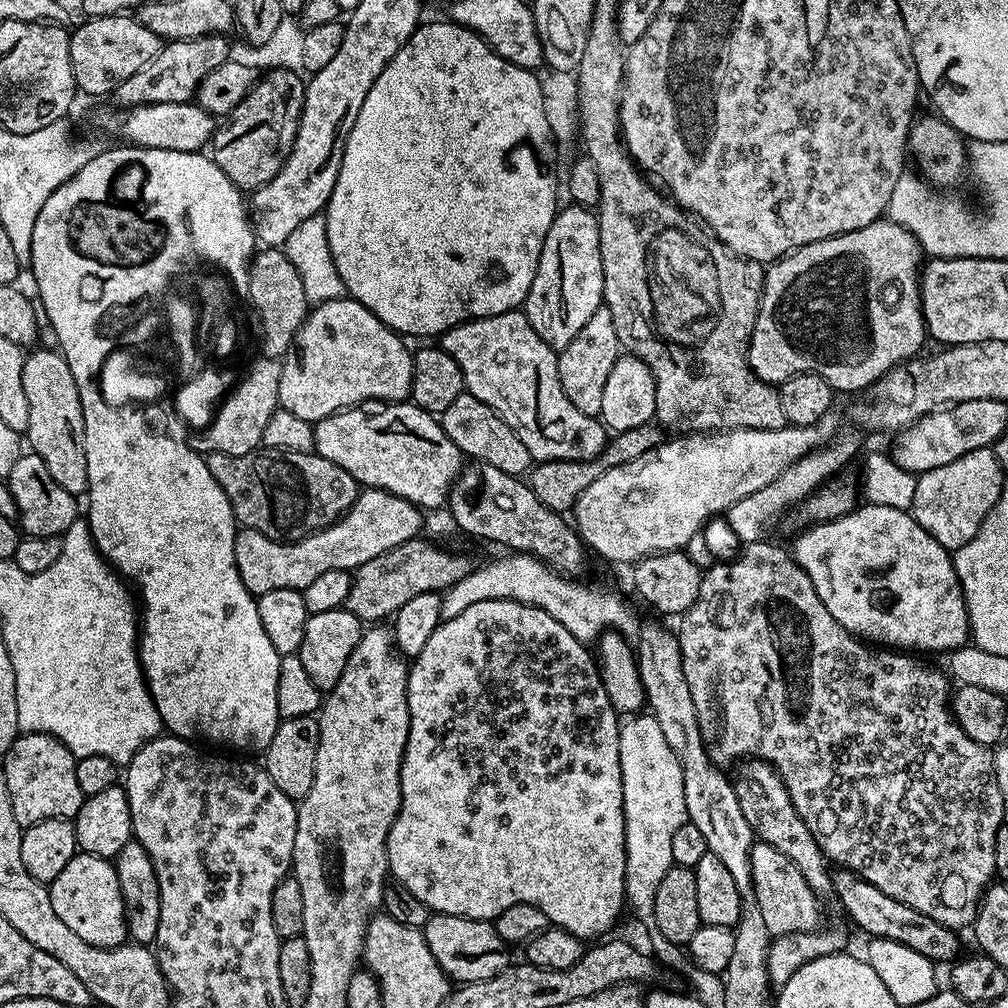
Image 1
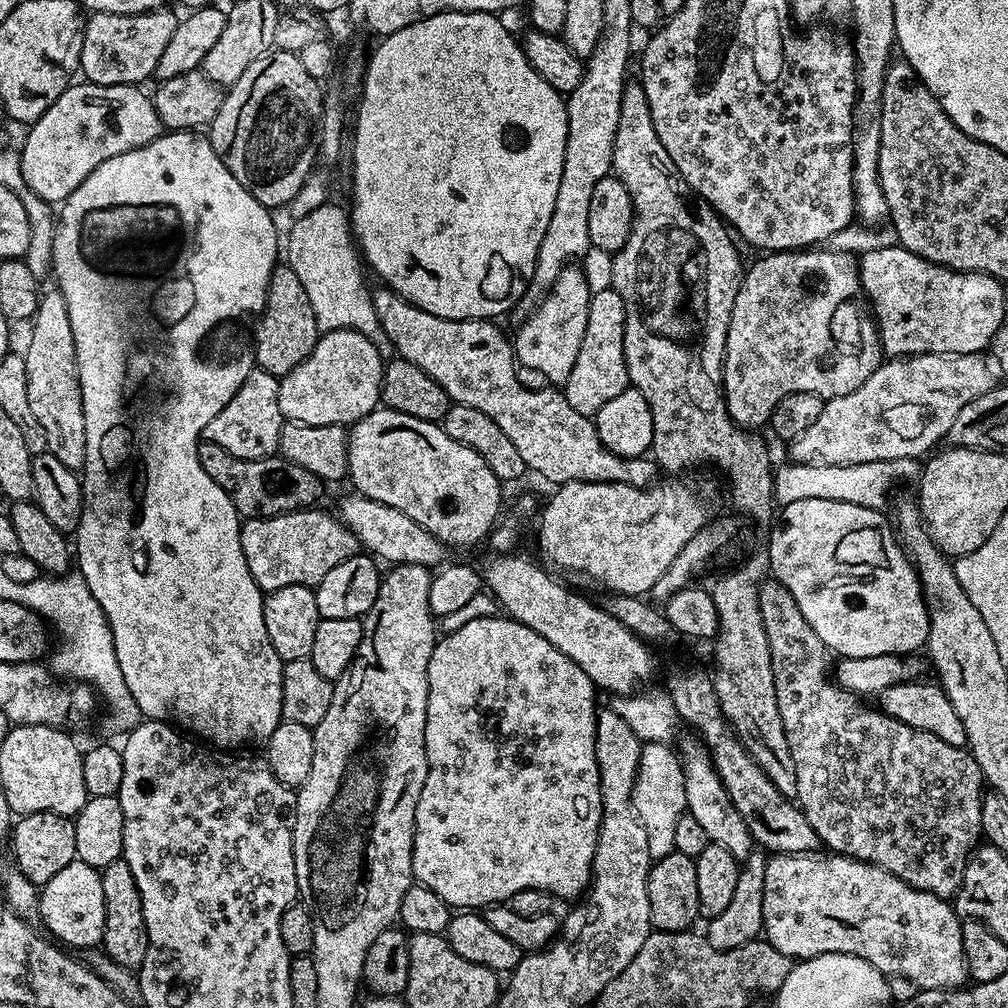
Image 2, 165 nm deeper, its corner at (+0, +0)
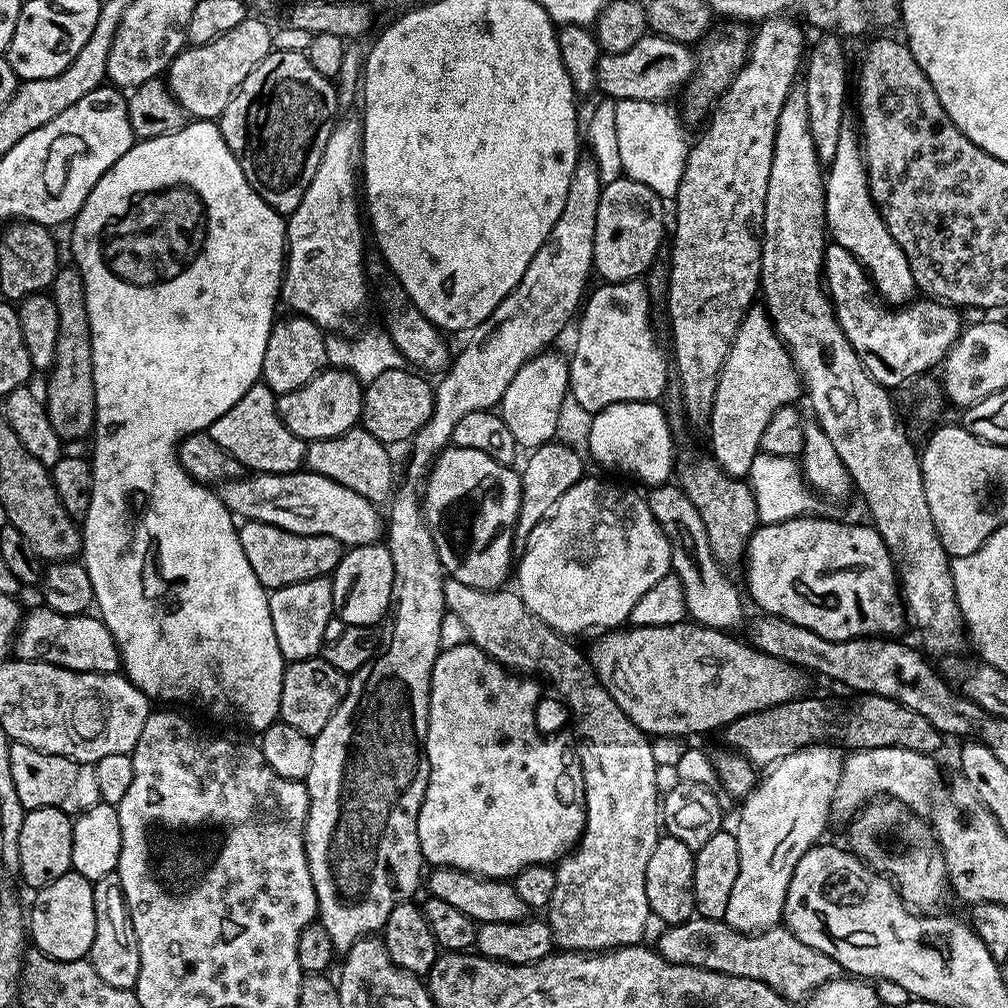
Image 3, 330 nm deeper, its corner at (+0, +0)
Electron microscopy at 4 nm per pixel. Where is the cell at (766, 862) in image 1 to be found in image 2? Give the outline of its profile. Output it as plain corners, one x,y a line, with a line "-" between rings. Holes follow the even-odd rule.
782,852
769,855
767,862
766,874
764,875
764,889
762,890
762,922
764,923
762,936
763,939
774,946
774,950
791,956
793,961
796,962
809,960
811,956
834,954
835,952
838,954
850,954
851,956
857,956
866,962
870,962
870,966
874,966
889,978
901,976
910,982
914,982
917,989
920,990
925,988
955,990
969,979
968,967
962,954
962,930
960,929
962,920
955,907
945,897
935,896
926,890
918,890
914,886
902,882
902,878
894,878
894,874
890,874
878,866
867,864
861,860
851,860
849,856
841,856
839,854
805,854
799,856
798,854
786,854

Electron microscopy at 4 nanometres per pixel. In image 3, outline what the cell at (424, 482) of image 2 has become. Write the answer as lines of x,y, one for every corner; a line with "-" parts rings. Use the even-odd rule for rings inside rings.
455,446
445,448
436,457
426,477
422,511
451,579
483,592
503,589
507,580
509,583
514,568
512,539
521,502
520,472
515,467
494,462
482,450

